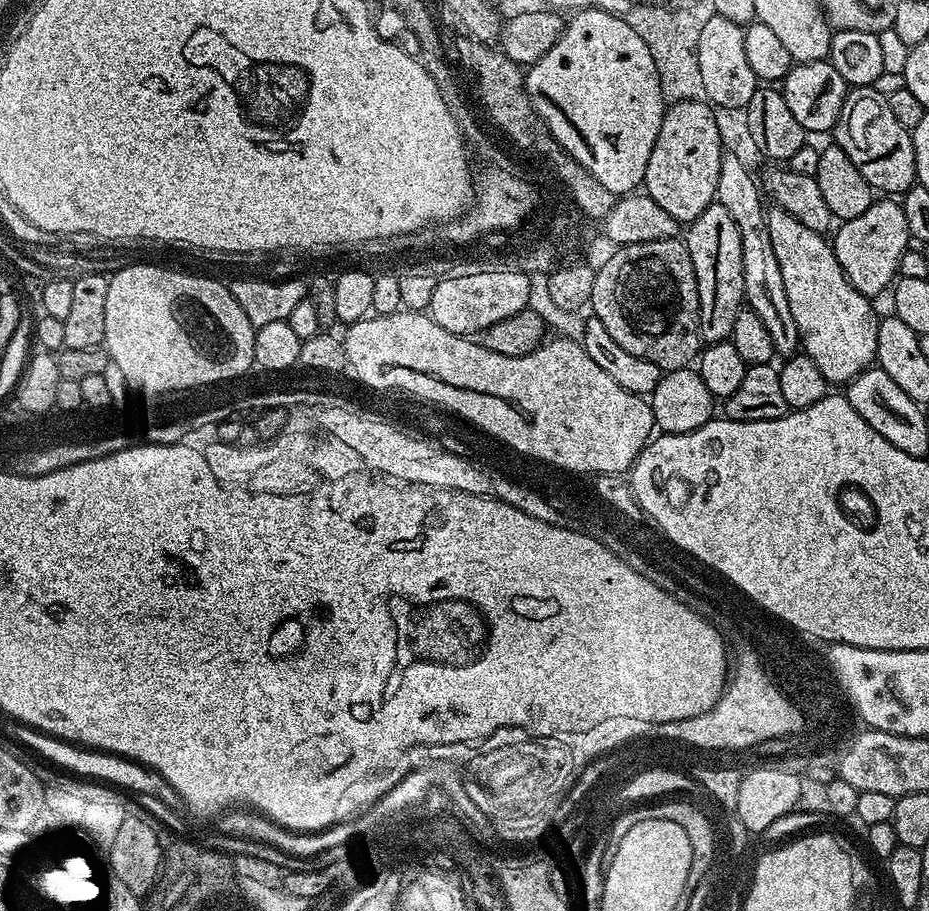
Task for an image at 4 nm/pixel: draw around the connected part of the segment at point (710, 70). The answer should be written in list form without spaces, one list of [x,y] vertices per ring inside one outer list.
[[[714,15],[703,27],[702,34],[699,35],[699,73],[702,74],[706,97],[717,109],[747,109],[750,98],[754,98],[756,93],[758,79],[746,59],[744,31],[745,29],[741,25],[735,24],[729,18]]]

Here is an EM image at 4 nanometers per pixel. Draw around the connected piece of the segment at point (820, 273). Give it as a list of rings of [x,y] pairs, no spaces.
[[[772,206],[766,213],[771,245],[774,246],[775,257],[778,258],[779,269],[782,270],[786,299],[793,315],[794,326],[797,327],[799,347],[803,355],[809,356],[814,366],[822,370],[822,378],[826,378],[829,385],[846,386],[858,374],[873,367],[876,358],[880,320],[872,309],[873,301],[863,296],[846,278],[831,243],[821,233],[802,226],[802,222],[794,218],[794,214],[786,214],[786,210],[781,208]]]

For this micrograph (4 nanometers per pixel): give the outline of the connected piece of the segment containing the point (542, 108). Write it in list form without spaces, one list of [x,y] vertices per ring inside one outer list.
[[[593,6],[577,11],[573,16],[576,17],[565,23],[558,42],[554,42],[554,46],[550,46],[550,50],[546,50],[546,54],[542,54],[542,58],[538,58],[538,62],[527,69],[524,89],[528,92],[528,100],[534,106],[534,110],[540,115],[553,138],[560,143],[562,150],[566,150],[566,154],[570,154],[582,167],[590,170],[590,174],[594,174],[594,178],[598,178],[598,182],[602,182],[602,186],[606,186],[611,192],[635,193],[644,183],[646,162],[650,162],[650,150],[654,150],[654,142],[658,138],[658,130],[662,130],[662,118],[666,111],[666,99],[654,58],[651,57],[650,47],[626,24],[623,15],[615,16],[612,12],[603,12],[599,6]]]

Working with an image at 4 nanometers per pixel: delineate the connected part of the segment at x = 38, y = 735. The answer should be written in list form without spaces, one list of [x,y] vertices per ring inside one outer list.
[[[10,720],[7,723],[6,732],[10,737],[18,738],[24,745],[32,748],[46,759],[80,776],[112,782],[116,786],[132,791],[133,794],[150,794],[152,797],[165,801],[167,804],[178,798],[176,792],[161,775],[149,768],[145,768],[137,761],[117,756],[115,753],[101,752],[99,749],[87,749],[75,743],[62,740],[59,737],[52,737],[47,733],[30,728],[19,721]]]

